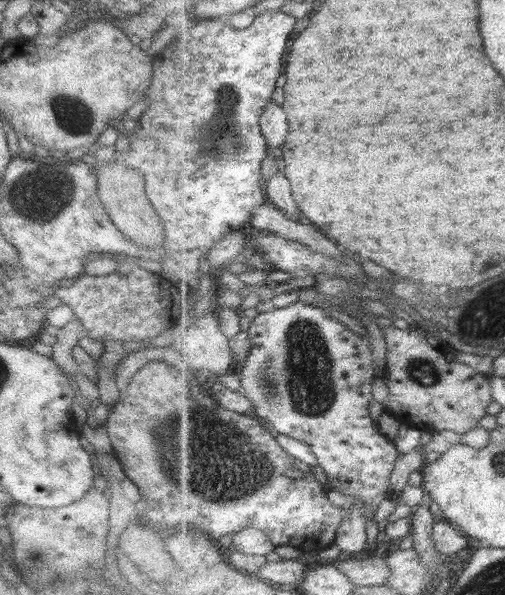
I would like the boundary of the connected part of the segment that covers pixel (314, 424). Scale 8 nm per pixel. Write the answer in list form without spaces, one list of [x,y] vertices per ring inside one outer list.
[[[297,301],[289,306],[277,308],[271,312],[263,312],[258,314],[249,329],[247,330],[248,337],[252,344],[249,354],[242,364],[242,367],[238,371],[239,377],[241,377],[242,388],[239,390],[240,394],[243,394],[247,400],[253,404],[251,415],[255,416],[266,424],[274,433],[279,435],[285,435],[287,437],[295,438],[305,444],[307,444],[310,450],[317,458],[318,466],[324,471],[326,476],[329,476],[335,484],[335,488],[347,493],[347,495],[355,495],[359,497],[359,501],[362,506],[353,505],[351,508],[347,508],[347,516],[343,525],[338,533],[336,540],[336,546],[340,549],[340,552],[347,552],[347,554],[353,554],[353,552],[361,552],[367,544],[367,528],[365,528],[365,522],[367,522],[367,514],[373,510],[373,506],[379,506],[383,500],[389,500],[394,498],[395,492],[391,488],[391,482],[389,482],[389,476],[393,474],[395,470],[395,460],[399,458],[400,453],[394,440],[387,438],[386,434],[383,434],[380,429],[380,424],[376,418],[373,418],[369,414],[369,404],[373,402],[373,380],[376,378],[375,365],[373,365],[373,352],[369,348],[369,343],[364,336],[361,336],[349,328],[345,328],[343,324],[340,324],[336,319],[327,317],[323,309],[319,307],[311,306],[305,301]]]

